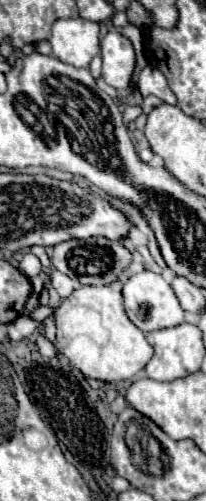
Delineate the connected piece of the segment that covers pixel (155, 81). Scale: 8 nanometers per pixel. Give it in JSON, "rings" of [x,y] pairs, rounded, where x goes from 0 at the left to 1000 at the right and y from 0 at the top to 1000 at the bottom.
{"rings":[[[704,134],[684,142],[675,162],[665,162],[665,174],[675,174],[675,186],[694,194],[752,190],[752,194],[772,194],[801,206],[830,206],[830,210],[859,206],[850,202],[850,190],[830,186],[830,178],[820,178],[820,170],[801,162],[801,150],[772,138],[752,138],[752,134]]]}

